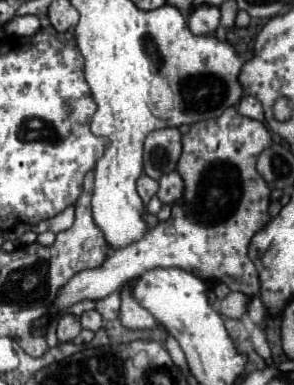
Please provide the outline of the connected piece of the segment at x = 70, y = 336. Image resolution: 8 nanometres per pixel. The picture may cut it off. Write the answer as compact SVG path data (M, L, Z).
M63 315L59 319L59 325L57 325L57 337L61 343L67 343L67 341L73 341L81 331L81 325L79 325L79 317L75 315Z

